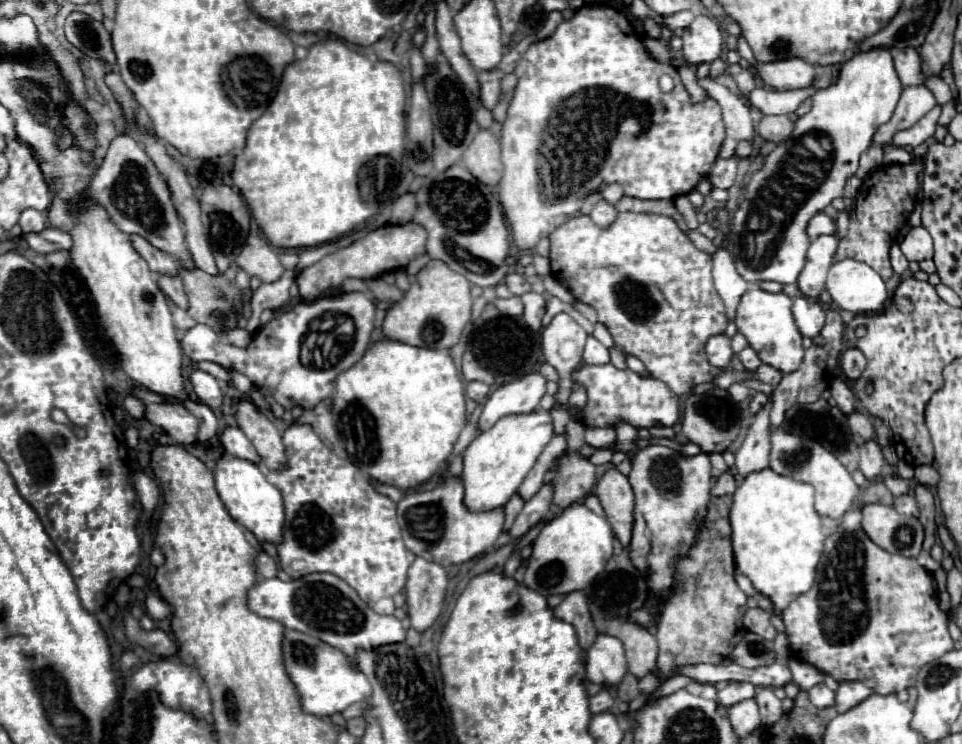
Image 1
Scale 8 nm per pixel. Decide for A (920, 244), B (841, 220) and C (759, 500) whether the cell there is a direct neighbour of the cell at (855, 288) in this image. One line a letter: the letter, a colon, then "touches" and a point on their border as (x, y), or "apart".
A: apart
B: apart
C: apart

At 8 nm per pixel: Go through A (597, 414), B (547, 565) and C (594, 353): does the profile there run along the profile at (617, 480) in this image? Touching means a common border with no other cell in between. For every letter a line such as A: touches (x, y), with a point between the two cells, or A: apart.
A: apart
B: touches (609, 526)
C: apart

